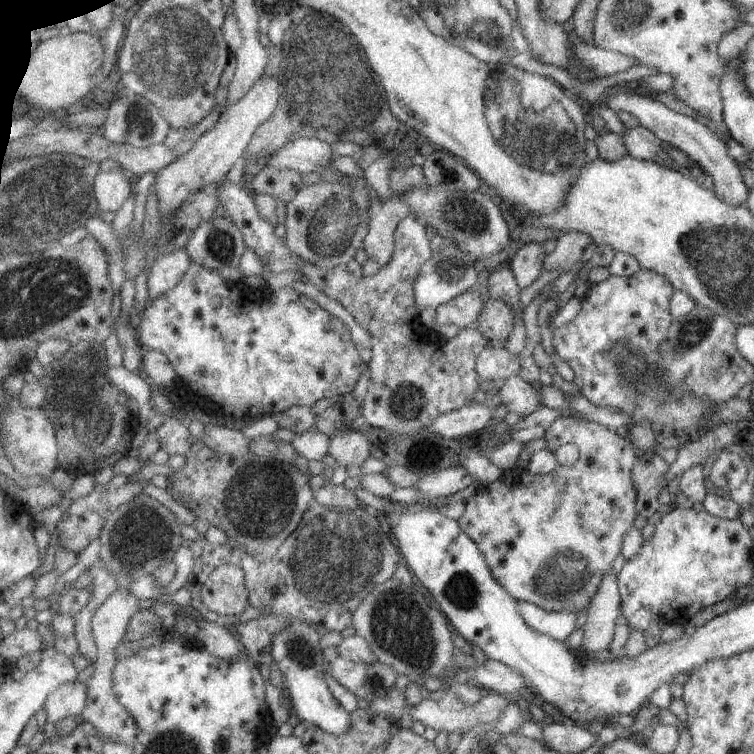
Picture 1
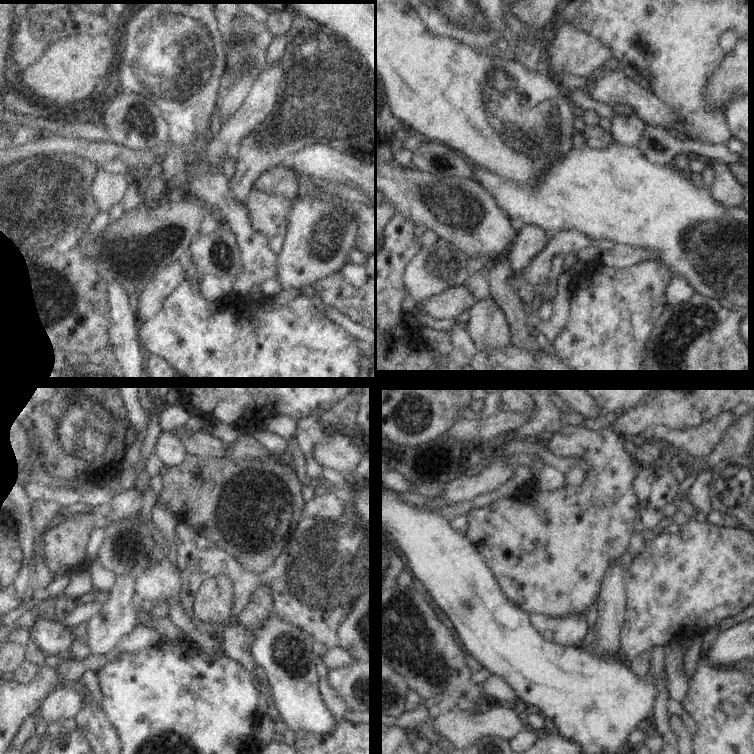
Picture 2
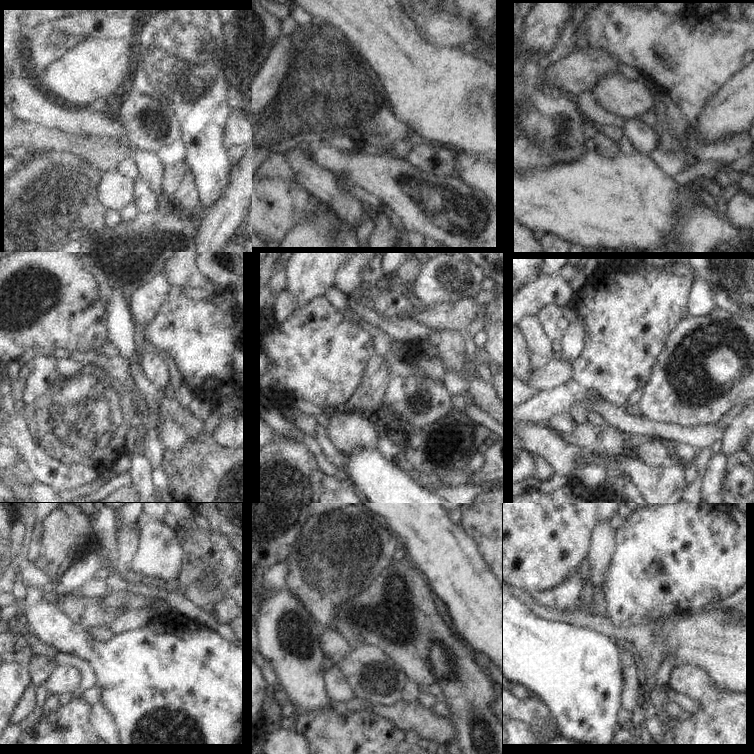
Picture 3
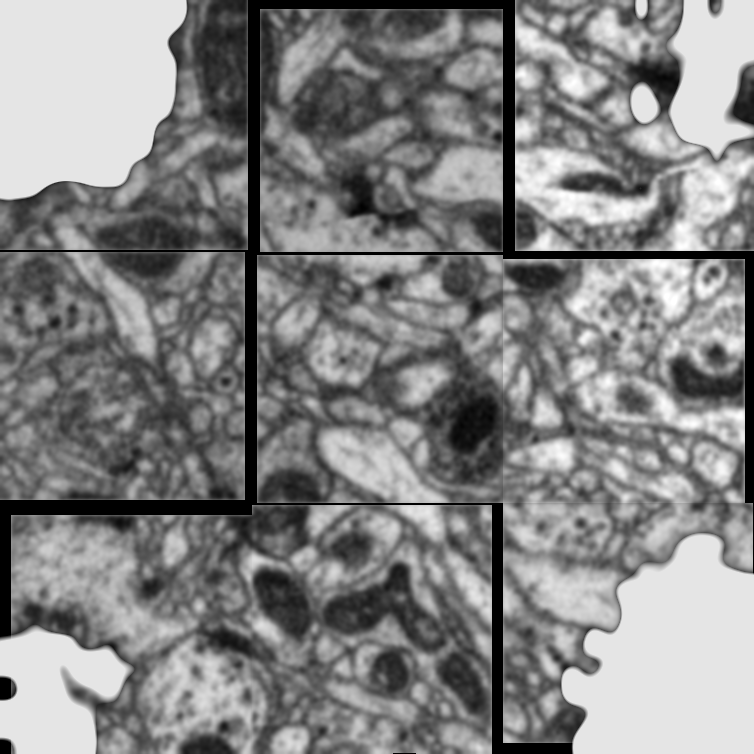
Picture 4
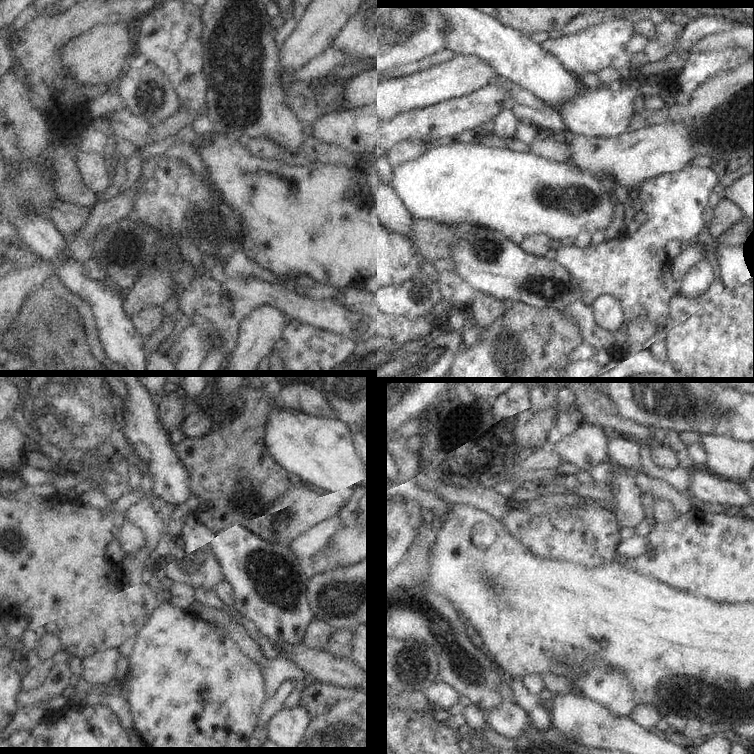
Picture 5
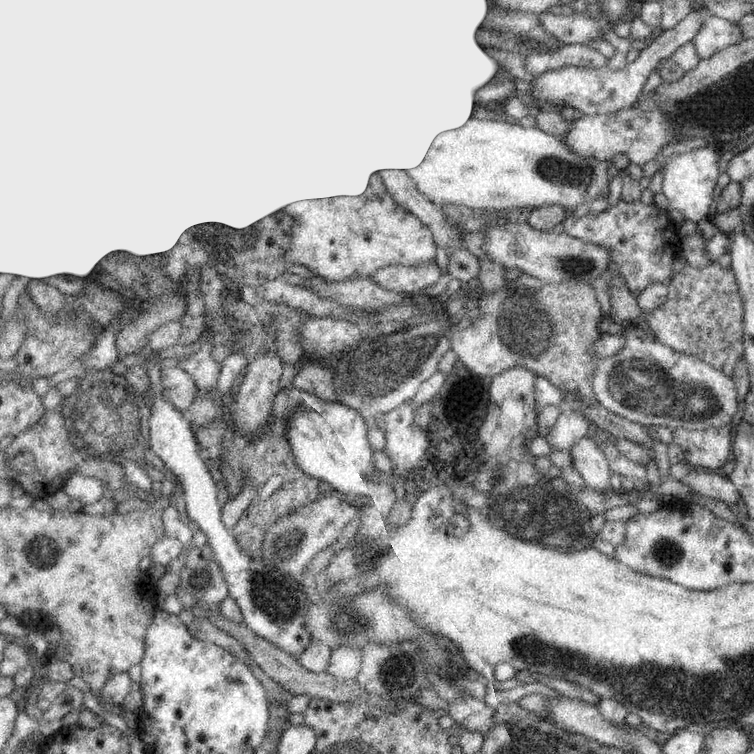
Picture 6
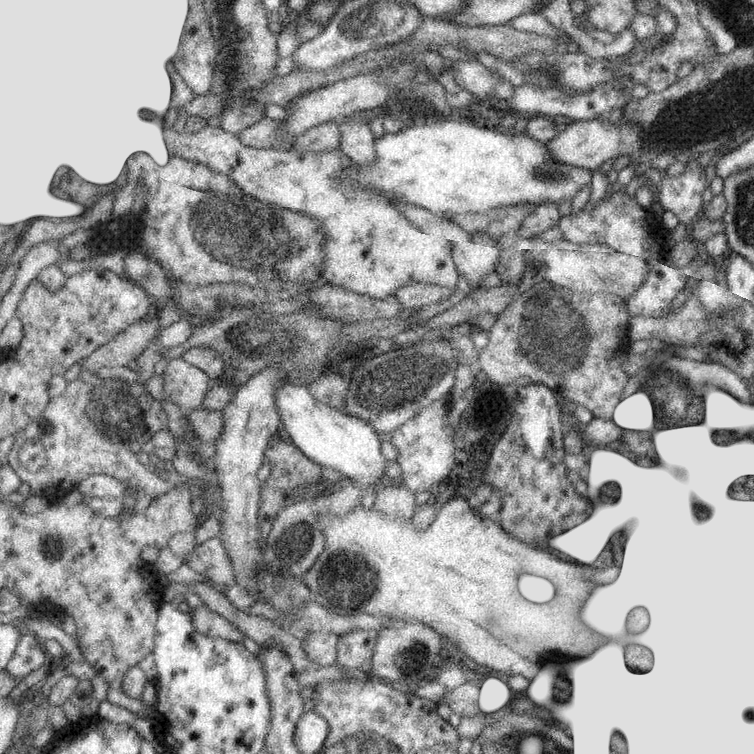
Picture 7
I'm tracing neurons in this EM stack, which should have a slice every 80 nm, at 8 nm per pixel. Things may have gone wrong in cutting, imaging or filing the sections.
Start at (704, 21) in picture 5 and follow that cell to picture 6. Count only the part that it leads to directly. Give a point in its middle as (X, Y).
(591, 91)

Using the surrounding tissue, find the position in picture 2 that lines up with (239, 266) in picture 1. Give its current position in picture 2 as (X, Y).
(235, 269)

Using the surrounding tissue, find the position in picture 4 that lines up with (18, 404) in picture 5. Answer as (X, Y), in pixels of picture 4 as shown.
(50, 401)

